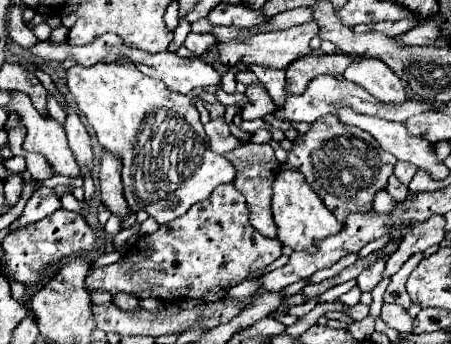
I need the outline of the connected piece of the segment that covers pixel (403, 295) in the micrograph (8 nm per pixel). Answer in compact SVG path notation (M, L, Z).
M414 254L414 256L412 256L408 262L404 262L404 266L392 276L392 280L390 280L390 284L388 284L386 292L384 292L384 302L394 302L394 304L400 304L400 306L404 306L404 308L410 306L410 296L408 296L404 284L406 284L408 274L418 266L420 260L422 260L422 254Z

